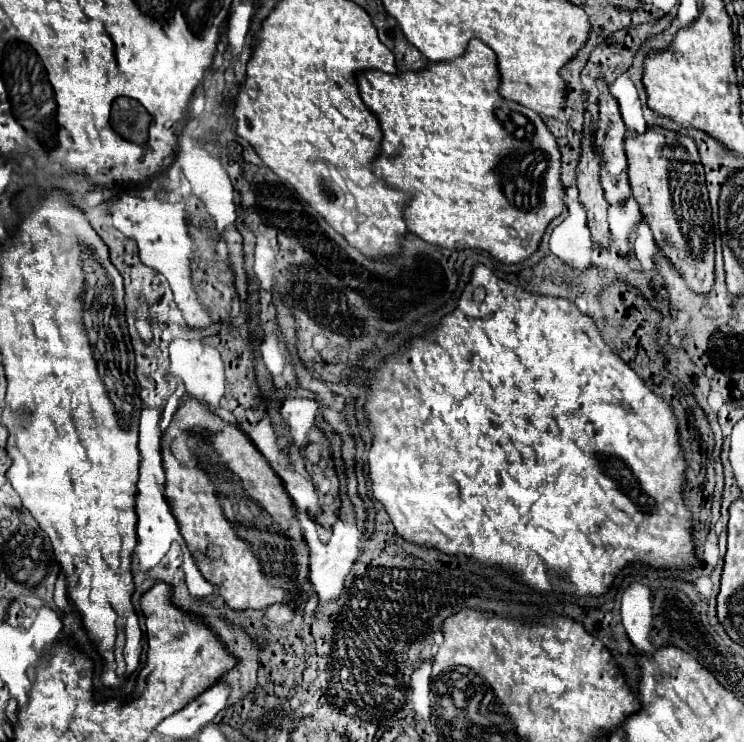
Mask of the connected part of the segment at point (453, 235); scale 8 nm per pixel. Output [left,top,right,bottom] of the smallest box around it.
[358,40,564,264]

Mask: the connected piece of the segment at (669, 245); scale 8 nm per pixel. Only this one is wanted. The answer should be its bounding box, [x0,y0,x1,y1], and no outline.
[626,126,714,296]

